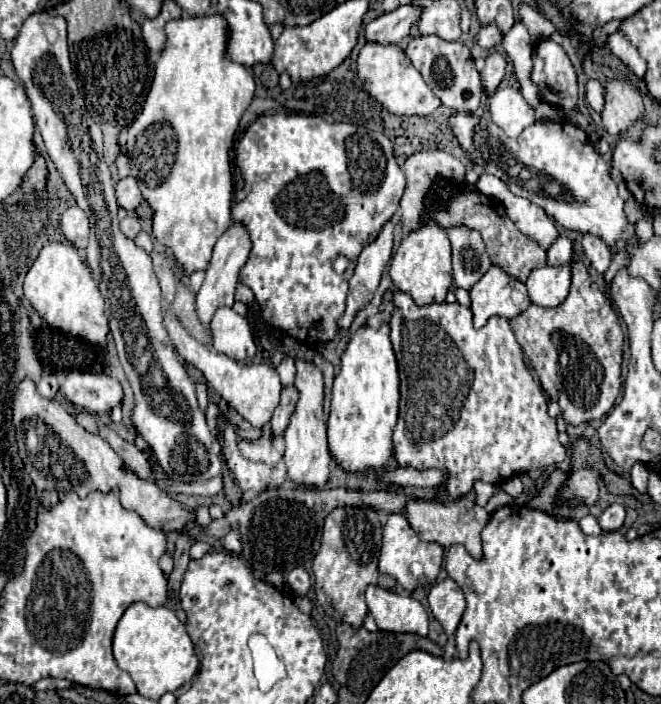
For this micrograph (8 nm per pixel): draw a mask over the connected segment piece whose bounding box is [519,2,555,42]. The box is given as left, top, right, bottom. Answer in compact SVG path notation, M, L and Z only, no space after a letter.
M523 2L519 4L519 22L529 30L533 42L549 38L555 32L555 26L543 14L539 14L529 4L523 4Z

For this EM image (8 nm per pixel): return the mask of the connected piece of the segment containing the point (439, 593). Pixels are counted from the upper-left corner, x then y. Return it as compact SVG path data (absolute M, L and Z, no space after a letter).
M451 578L437 582L429 592L429 608L451 640L465 612L465 596L461 586Z

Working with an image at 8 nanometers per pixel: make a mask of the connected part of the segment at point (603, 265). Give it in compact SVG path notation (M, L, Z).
M585 234L583 236L583 250L585 250L585 256L591 260L593 268L599 274L603 274L609 268L609 264L611 264L611 250L607 248L607 244L601 238Z

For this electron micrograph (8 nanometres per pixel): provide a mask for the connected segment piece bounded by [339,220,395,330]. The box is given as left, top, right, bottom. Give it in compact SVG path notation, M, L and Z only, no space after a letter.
M389 220L383 228L381 234L375 238L375 242L367 244L365 250L361 252L357 260L355 274L349 282L349 294L347 294L347 308L343 318L339 320L341 330L347 330L359 310L363 310L369 302L371 296L375 294L381 280L381 274L391 258L391 248L393 248L393 220Z

